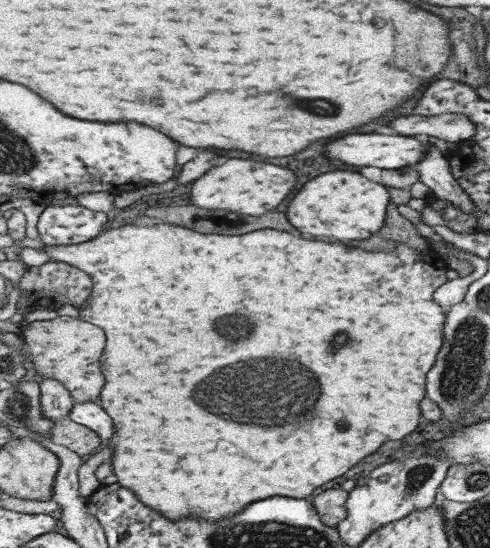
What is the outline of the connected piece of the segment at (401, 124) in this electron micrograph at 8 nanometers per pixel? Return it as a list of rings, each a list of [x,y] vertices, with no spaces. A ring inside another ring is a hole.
[[[439,114],[434,116],[411,115],[387,122],[397,135],[435,136],[447,142],[461,142],[474,135],[474,125],[469,117],[459,114]]]

